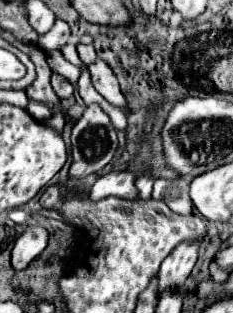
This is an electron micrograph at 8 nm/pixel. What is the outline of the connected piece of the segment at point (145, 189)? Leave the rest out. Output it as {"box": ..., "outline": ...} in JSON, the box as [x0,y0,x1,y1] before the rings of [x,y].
{"box":[135,174,154,199],"outline":[[[142,174],[135,180],[135,186],[139,190],[139,196],[143,199],[151,197],[153,189],[154,178],[151,175]]]}

